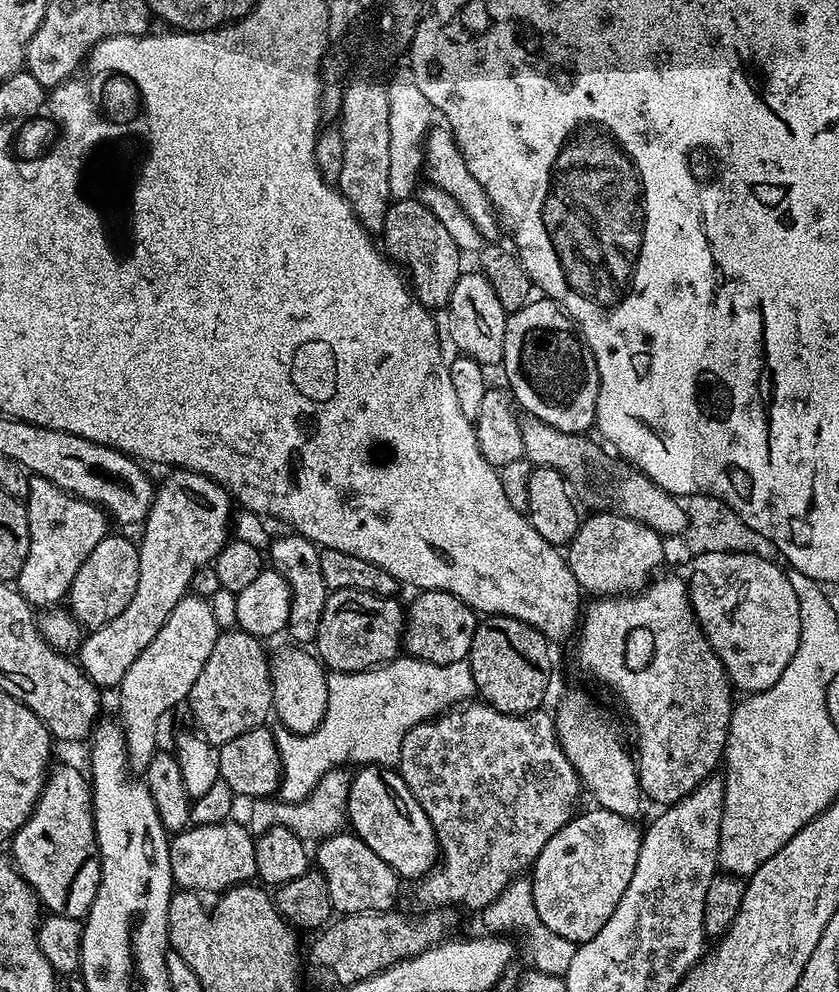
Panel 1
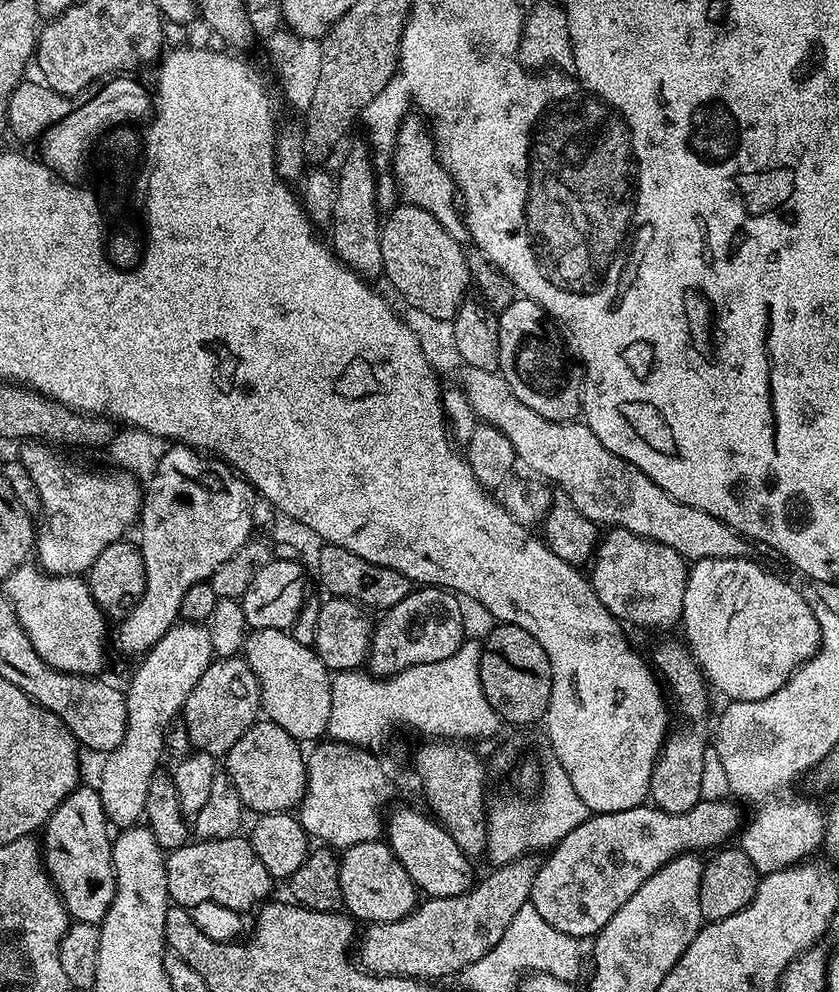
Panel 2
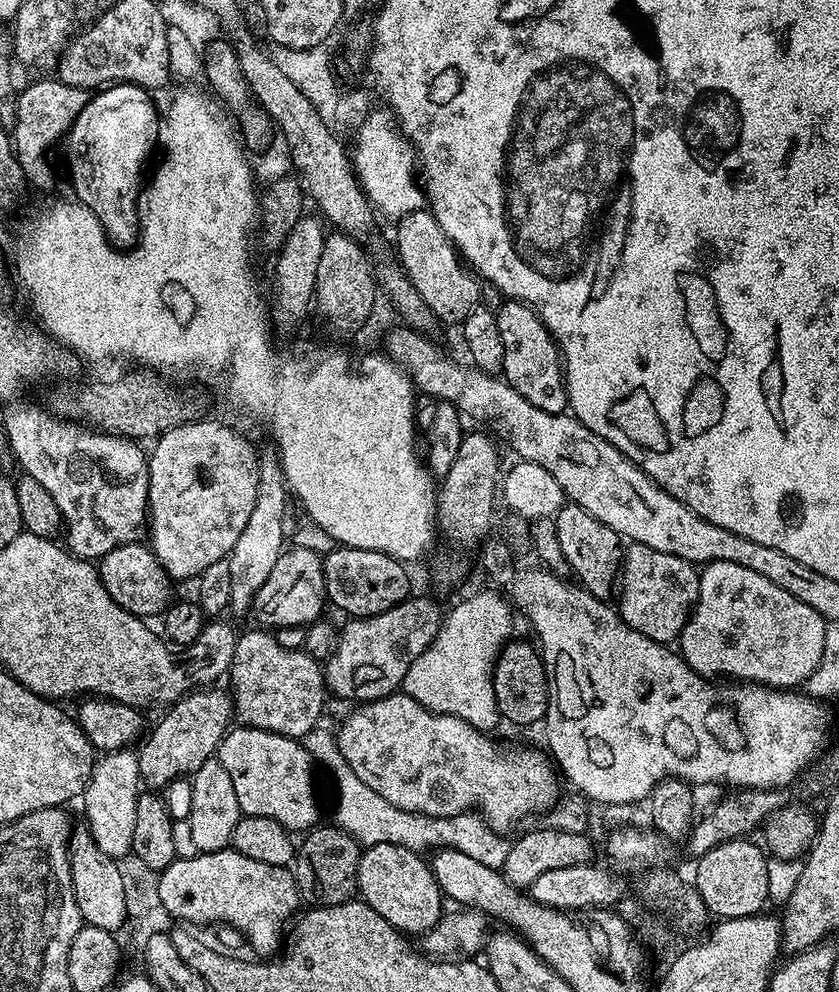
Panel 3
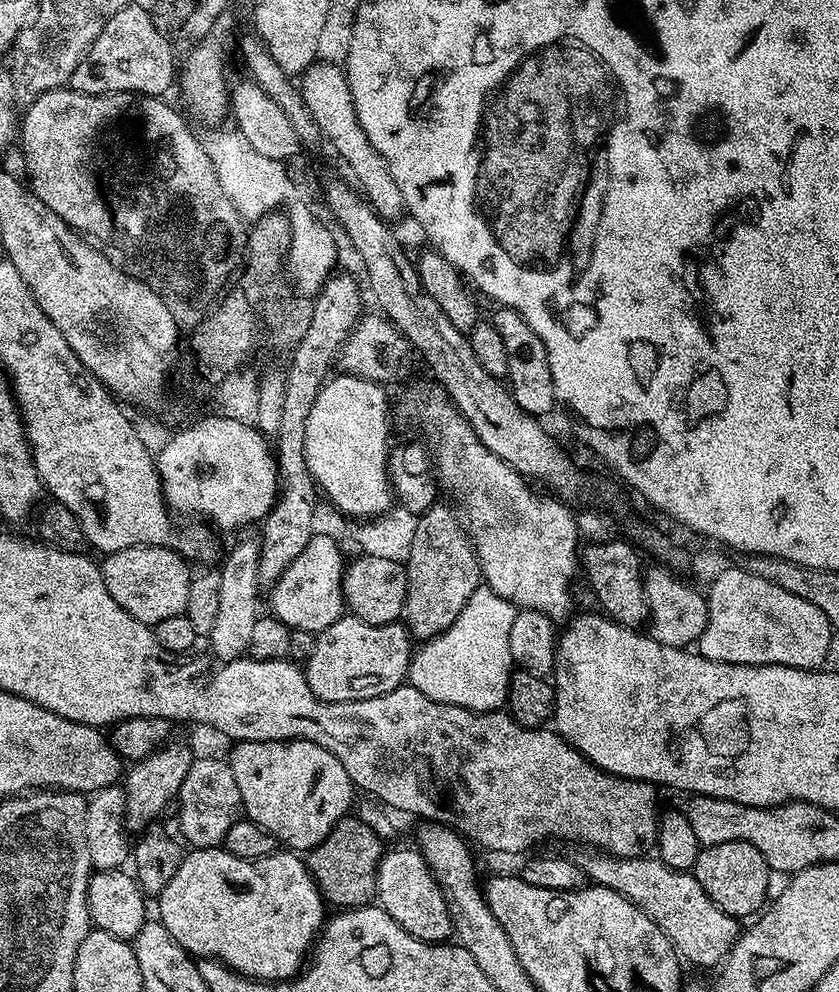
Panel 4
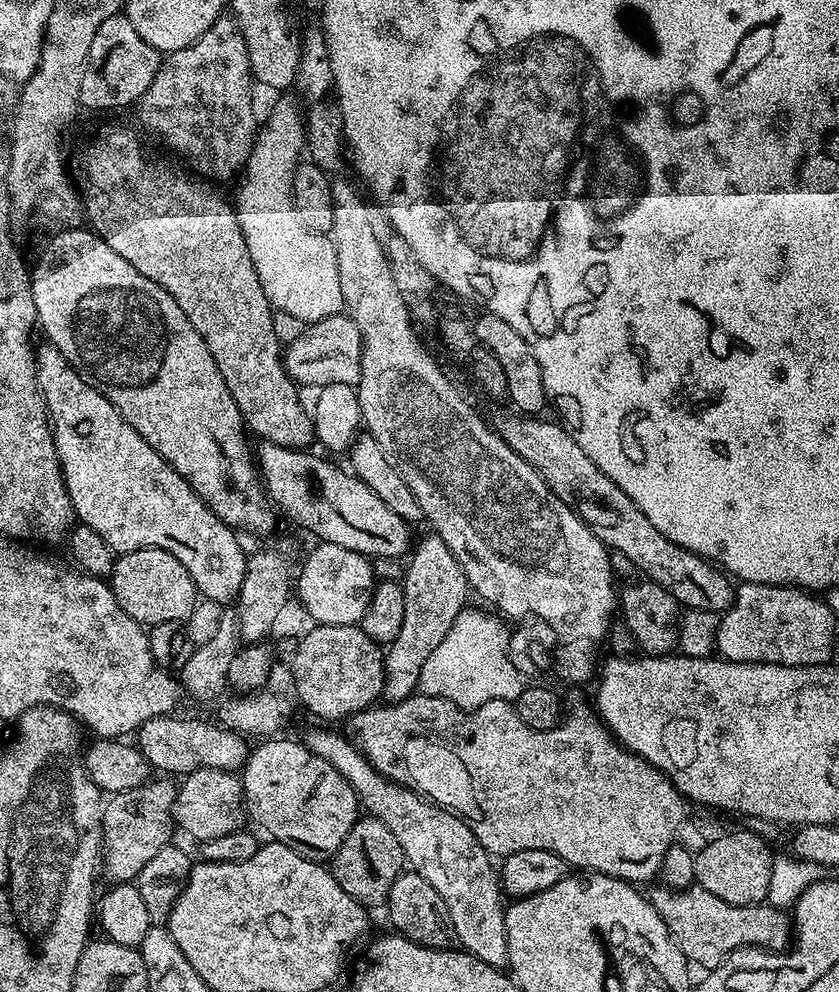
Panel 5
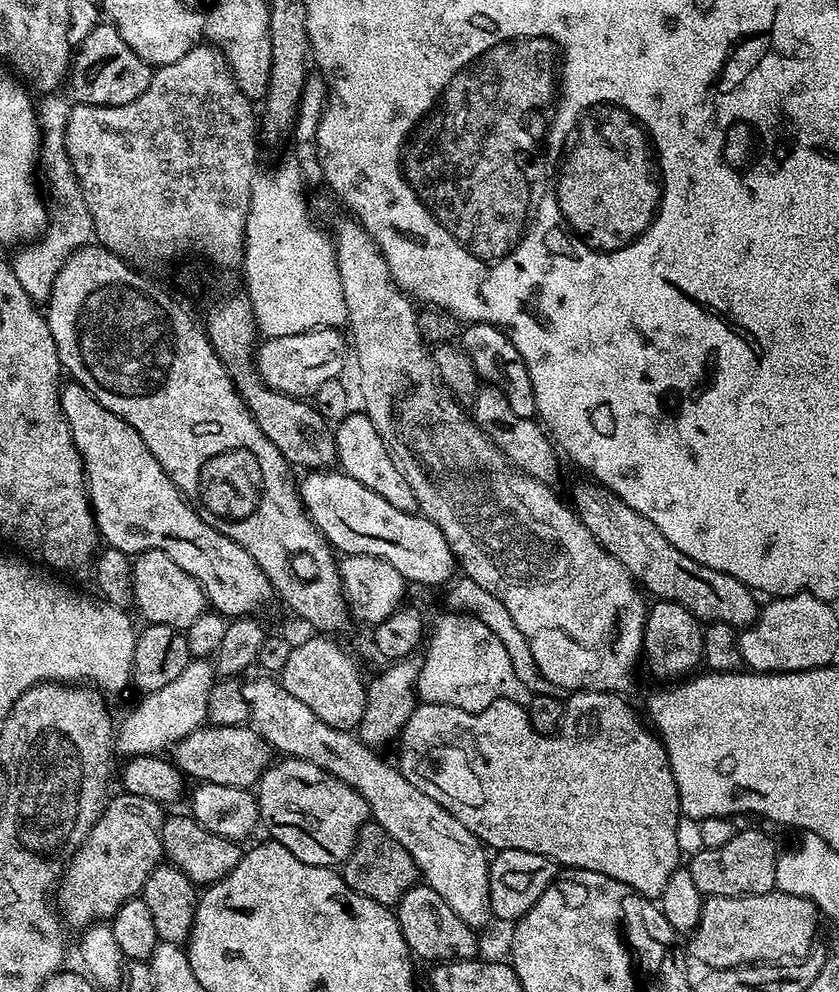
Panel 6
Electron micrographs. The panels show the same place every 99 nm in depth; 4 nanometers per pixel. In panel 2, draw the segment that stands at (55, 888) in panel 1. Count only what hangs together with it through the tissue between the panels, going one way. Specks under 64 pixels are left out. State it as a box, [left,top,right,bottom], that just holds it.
[42,786,116,926]

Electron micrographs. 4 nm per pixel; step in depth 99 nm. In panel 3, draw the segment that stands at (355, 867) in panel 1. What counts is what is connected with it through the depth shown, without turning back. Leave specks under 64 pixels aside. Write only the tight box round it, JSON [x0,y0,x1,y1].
[356,844,446,934]

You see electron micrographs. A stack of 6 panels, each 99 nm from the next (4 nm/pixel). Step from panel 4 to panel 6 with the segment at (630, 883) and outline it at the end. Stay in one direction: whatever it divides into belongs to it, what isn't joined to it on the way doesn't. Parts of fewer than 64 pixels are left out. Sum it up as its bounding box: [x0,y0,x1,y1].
[688,890,822,970]

